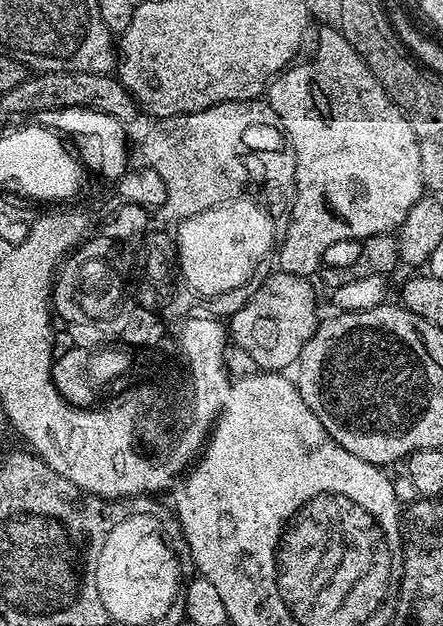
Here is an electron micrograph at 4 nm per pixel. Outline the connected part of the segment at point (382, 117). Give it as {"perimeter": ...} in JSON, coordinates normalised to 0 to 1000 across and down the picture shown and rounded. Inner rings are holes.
{"perimeter":[[[725,43],[720,46],[716,53],[716,86],[700,97],[684,99],[682,104],[670,104],[673,101],[655,102],[650,109],[628,117],[607,131],[603,144],[607,169],[621,177],[634,204],[643,208],[652,235],[661,241],[666,280],[670,281],[670,308],[657,318],[655,359],[648,363],[646,379],[630,388],[621,412],[625,411],[628,420],[634,422],[628,423],[632,435],[655,436],[668,442],[691,446],[704,444],[718,435],[720,425],[727,422],[722,417],[731,414],[734,403],[749,391],[761,391],[767,385],[783,383],[786,379],[822,382],[844,379],[858,372],[887,372],[903,366],[910,350],[919,350],[919,337],[928,337],[928,331],[937,331],[937,324],[962,307],[955,278],[946,273],[946,235],[950,225],[928,203],[928,196],[914,188],[914,182],[905,179],[903,171],[878,157],[874,145],[865,145],[865,139],[847,126],[847,120],[837,120],[837,113],[819,101],[819,94],[810,86],[797,80],[792,70],[783,69],[779,58],[765,48],[752,45]]]}

